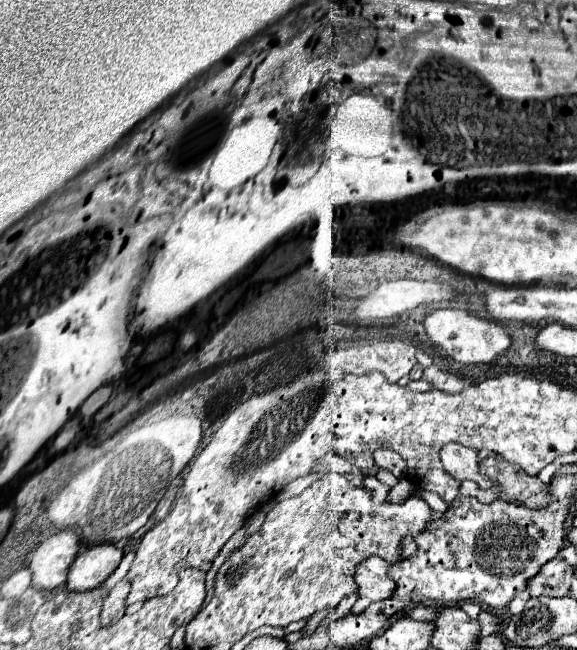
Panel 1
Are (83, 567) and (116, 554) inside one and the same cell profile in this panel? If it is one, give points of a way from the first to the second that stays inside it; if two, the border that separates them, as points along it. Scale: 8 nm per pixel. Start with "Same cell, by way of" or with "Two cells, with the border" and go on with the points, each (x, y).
Same cell, by way of (99, 557)

